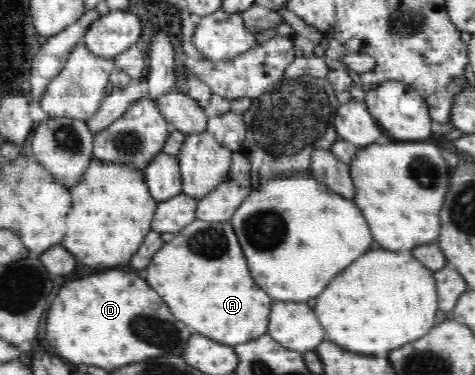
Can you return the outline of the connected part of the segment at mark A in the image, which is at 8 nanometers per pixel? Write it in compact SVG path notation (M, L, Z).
M196 217L193 223L174 235L173 240L164 243L159 253L153 256L152 263L143 275L171 313L185 325L193 327L197 333L228 346L239 346L265 335L275 300L255 283L230 220L215 223Z

